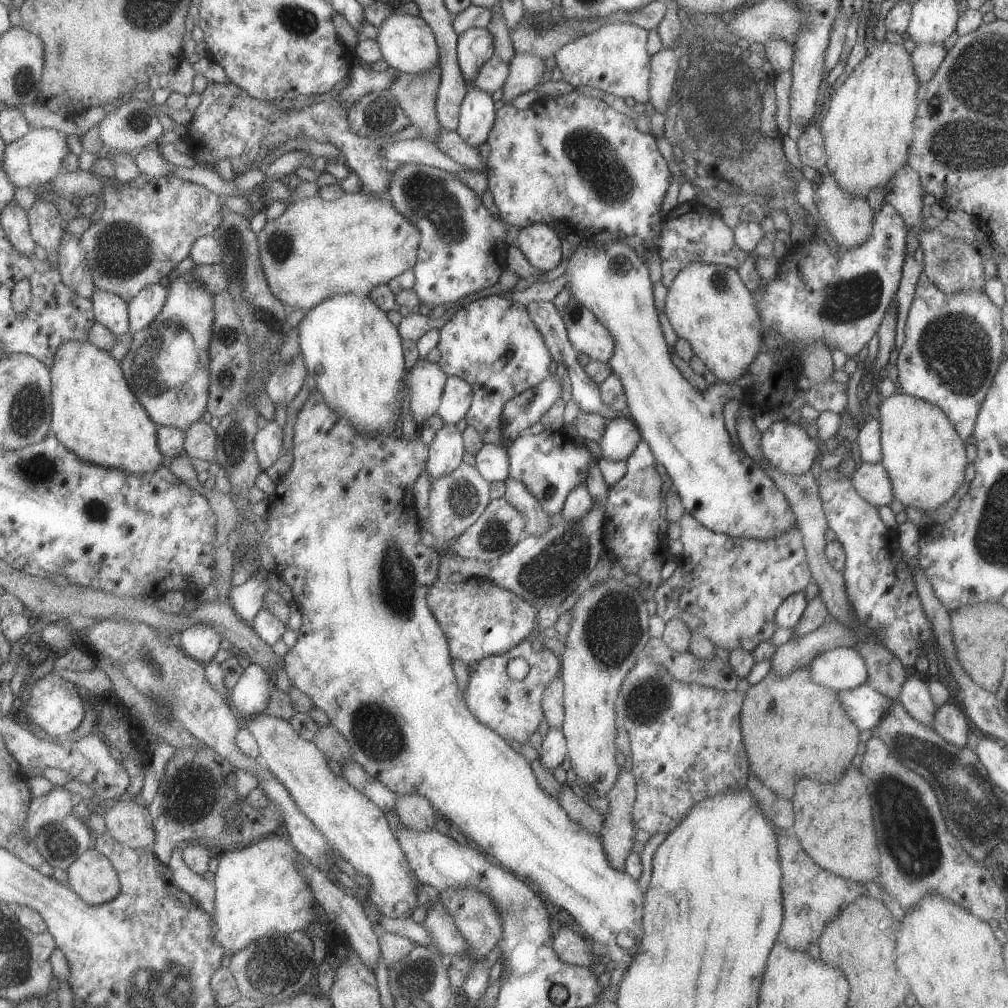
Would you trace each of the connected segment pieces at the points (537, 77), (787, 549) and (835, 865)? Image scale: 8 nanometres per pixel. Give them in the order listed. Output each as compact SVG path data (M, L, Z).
M514 53L508 64L508 75L502 86L502 100L506 107L511 107L511 102L519 94L531 90L541 82L545 72L543 61L529 53Z
M689 513L681 517L677 522L679 524L679 544L682 544L682 552L677 556L677 567L674 568L673 574L665 581L659 583L659 586L652 594L652 600L655 602L656 615L666 623L668 620L678 618L682 620L688 627L692 634L702 634L707 640L710 640L715 646L720 646L726 651L730 652L735 649L743 649L751 652L759 643L769 641L771 634L776 630L774 621L776 608L787 598L787 596L801 593L802 590L812 580L810 577L810 570L807 564L806 552L802 543L802 534L800 530L795 527L790 531L776 536L772 539L758 541L753 539L742 539L732 536L724 535L723 533L716 533L707 530L702 524L699 524Z
M853 766L837 784L799 780L795 784L793 810L795 834L801 848L825 870L847 880L874 881L879 874L879 854L873 834L873 817L863 773Z

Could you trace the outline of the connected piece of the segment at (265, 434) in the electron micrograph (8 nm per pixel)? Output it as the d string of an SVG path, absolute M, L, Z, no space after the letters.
M274 420L259 429L255 444L259 462L262 470L271 468L283 454L283 427L276 424Z

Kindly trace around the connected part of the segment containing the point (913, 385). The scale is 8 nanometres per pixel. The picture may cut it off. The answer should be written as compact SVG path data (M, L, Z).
M921 273L913 293L904 326L904 342L895 362L900 390L912 397L936 406L953 425L955 432L964 443L972 435L976 416L993 377L999 361L1003 358L1001 350L1001 313L989 301L981 289L944 293Z

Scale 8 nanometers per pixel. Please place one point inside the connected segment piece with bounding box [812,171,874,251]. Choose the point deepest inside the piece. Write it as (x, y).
(848, 220)

